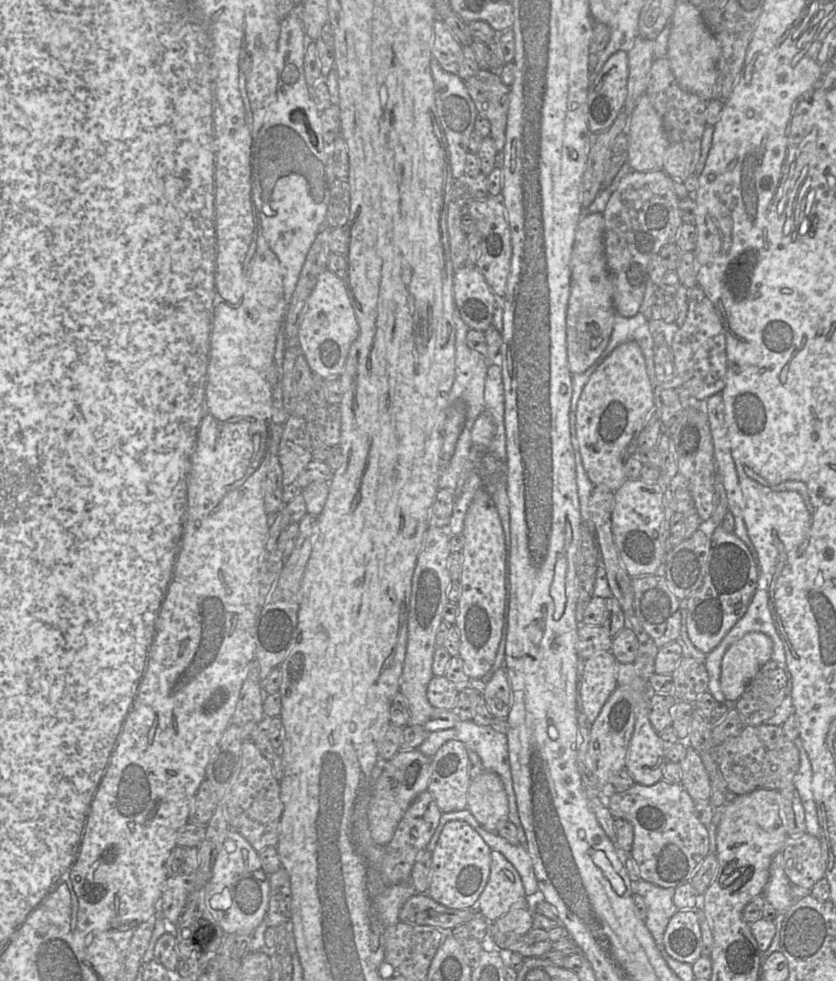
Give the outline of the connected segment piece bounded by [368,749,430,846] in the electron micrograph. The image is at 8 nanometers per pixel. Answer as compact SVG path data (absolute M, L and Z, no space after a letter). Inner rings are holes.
M401 749L386 766L374 784L374 791L368 809L368 826L372 840L381 846L387 845L411 803L427 791L430 778L430 758L418 749Z

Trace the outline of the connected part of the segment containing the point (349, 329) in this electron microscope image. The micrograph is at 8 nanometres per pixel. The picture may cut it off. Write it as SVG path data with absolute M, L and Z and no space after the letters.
M324 271L310 294L298 330L298 347L308 367L320 379L339 378L344 372L350 349L360 327L344 280Z

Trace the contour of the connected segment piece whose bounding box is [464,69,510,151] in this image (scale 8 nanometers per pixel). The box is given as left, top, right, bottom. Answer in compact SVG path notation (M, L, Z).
M480 69L464 81L479 116L490 121L489 136L494 140L497 150L501 151L506 141L509 87L487 69Z

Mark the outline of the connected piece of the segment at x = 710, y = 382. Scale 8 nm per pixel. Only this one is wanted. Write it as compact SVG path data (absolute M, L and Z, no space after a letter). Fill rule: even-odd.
M698 286L688 288L688 311L685 321L675 331L671 352L677 377L694 402L706 402L720 394L726 385L726 339L719 317L705 292Z

